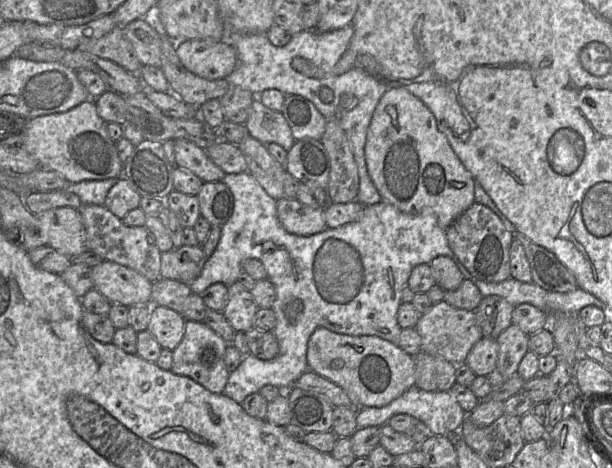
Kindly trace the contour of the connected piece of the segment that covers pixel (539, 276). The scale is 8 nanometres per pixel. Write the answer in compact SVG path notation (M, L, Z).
M515 232L514 238L518 239L524 248L531 270L531 282L557 293L568 293L579 288L574 275L554 253L535 244L520 232Z

